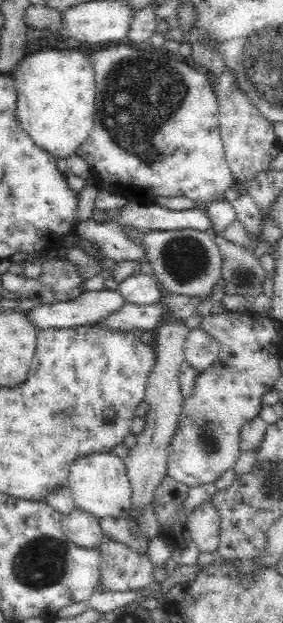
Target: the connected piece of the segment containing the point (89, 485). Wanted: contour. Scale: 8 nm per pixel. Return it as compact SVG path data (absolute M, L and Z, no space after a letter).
M94 452L76 458L70 466L68 486L75 500L76 508L95 517L126 517L130 512L131 485L127 477L125 460L111 452Z

